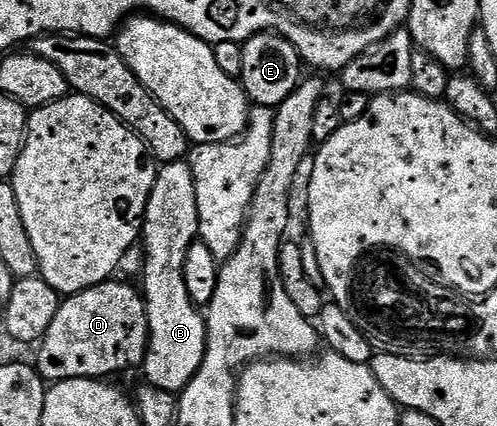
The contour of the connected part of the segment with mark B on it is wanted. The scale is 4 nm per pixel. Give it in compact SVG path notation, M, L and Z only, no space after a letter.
M187 160L159 168L143 219L142 246L146 249L142 289L149 315L150 345L143 363L149 382L157 382L158 371L174 371L173 383L184 387L195 376L207 349L207 318L191 297L186 277L188 249L197 240L199 207L193 166Z

